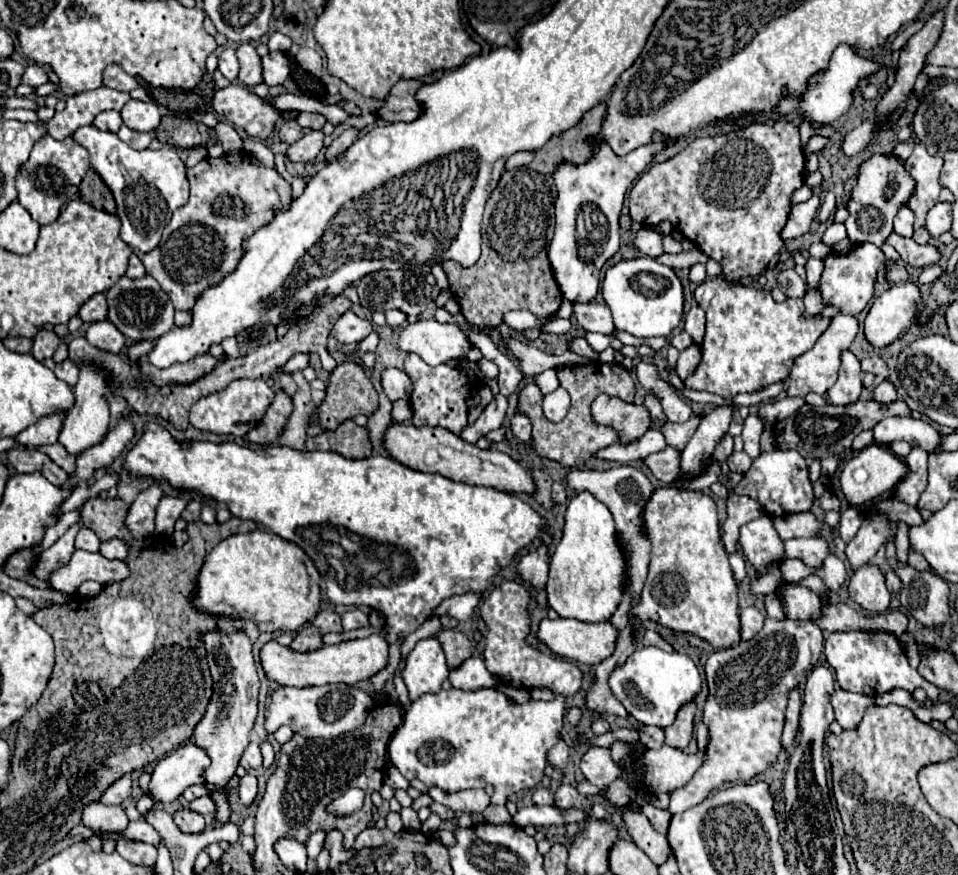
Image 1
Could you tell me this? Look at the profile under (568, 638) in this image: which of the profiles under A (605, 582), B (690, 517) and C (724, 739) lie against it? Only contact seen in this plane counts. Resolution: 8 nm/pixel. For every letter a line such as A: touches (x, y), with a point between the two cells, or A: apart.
A: touches (584, 621)
B: touches (613, 627)
C: apart

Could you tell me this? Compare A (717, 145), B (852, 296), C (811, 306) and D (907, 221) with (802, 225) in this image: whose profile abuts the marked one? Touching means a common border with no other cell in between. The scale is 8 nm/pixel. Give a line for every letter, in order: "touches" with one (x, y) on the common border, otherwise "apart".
A: touches (785, 224)
B: apart
C: apart
D: apart

